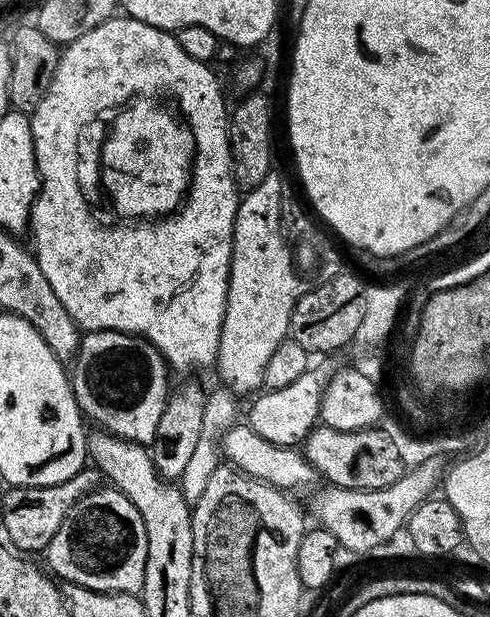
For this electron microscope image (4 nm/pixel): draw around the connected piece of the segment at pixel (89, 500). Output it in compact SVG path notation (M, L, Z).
M116 488L108 489L92 490L84 498L79 498L72 504L61 528L47 546L45 557L51 565L50 573L56 579L64 578L62 580L64 583L98 590L101 594L138 595L142 591L145 580L145 556L147 555L145 524L142 523L141 512L121 491Z

